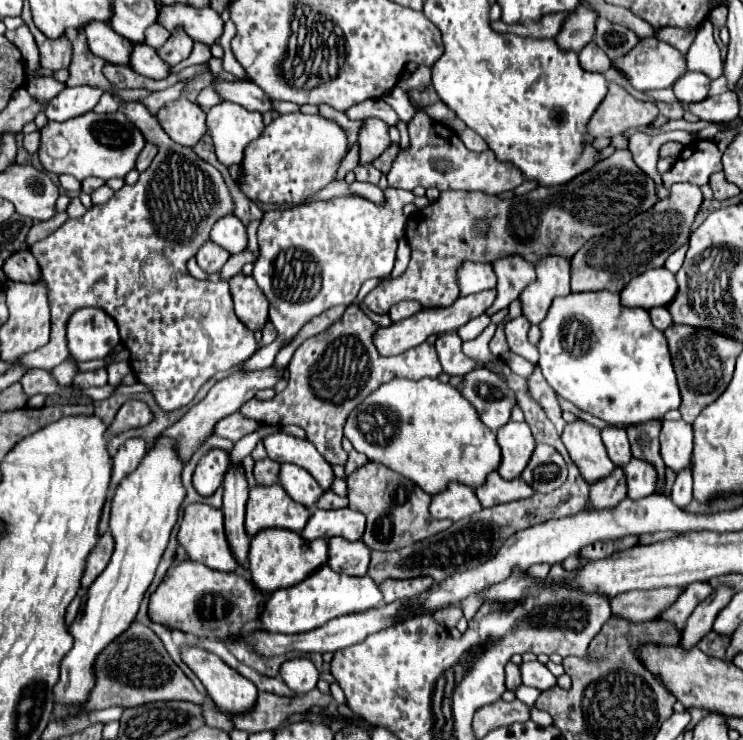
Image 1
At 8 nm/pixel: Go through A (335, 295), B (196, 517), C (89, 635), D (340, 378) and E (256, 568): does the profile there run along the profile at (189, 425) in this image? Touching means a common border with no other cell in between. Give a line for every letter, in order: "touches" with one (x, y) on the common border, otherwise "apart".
A: touches (257, 370)
B: apart
C: touches (176, 446)
D: touches (245, 402)
E: apart

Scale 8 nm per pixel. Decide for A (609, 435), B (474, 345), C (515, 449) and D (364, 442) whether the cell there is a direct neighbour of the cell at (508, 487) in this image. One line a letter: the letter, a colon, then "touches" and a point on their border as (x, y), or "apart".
A: apart
B: apart
C: touches (505, 478)
D: touches (486, 479)

